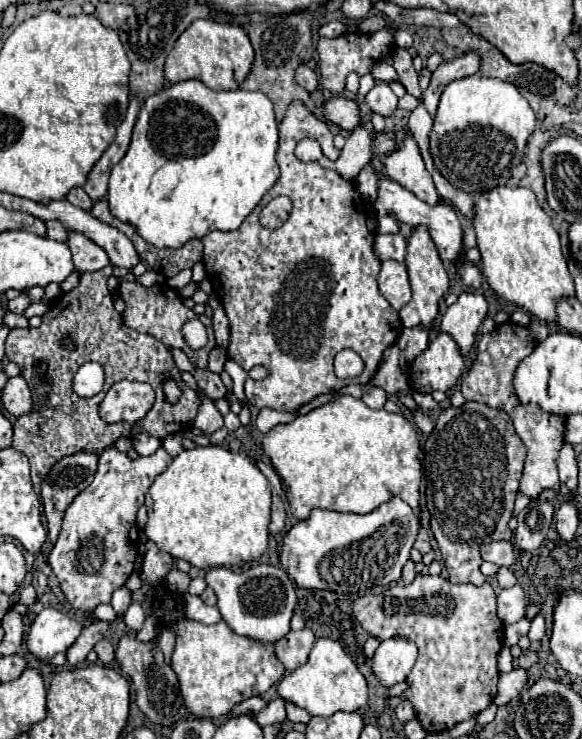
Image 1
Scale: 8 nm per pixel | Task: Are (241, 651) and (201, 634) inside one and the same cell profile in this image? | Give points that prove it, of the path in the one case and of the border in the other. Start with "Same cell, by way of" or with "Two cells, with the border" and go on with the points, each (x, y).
Same cell, by way of (221, 649)

